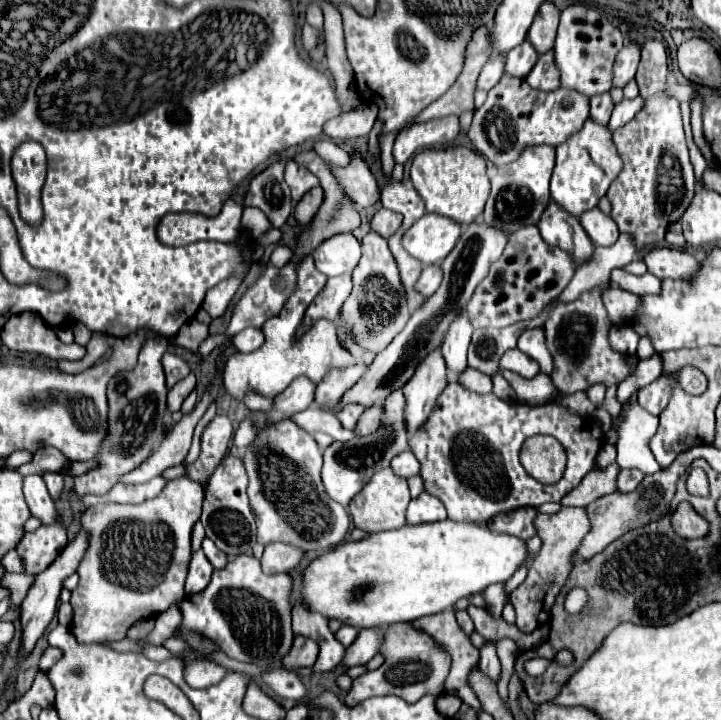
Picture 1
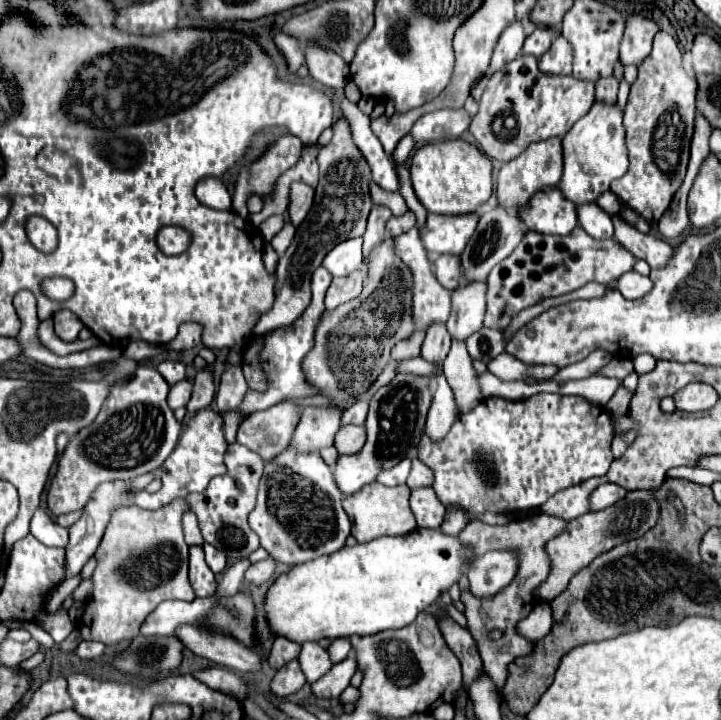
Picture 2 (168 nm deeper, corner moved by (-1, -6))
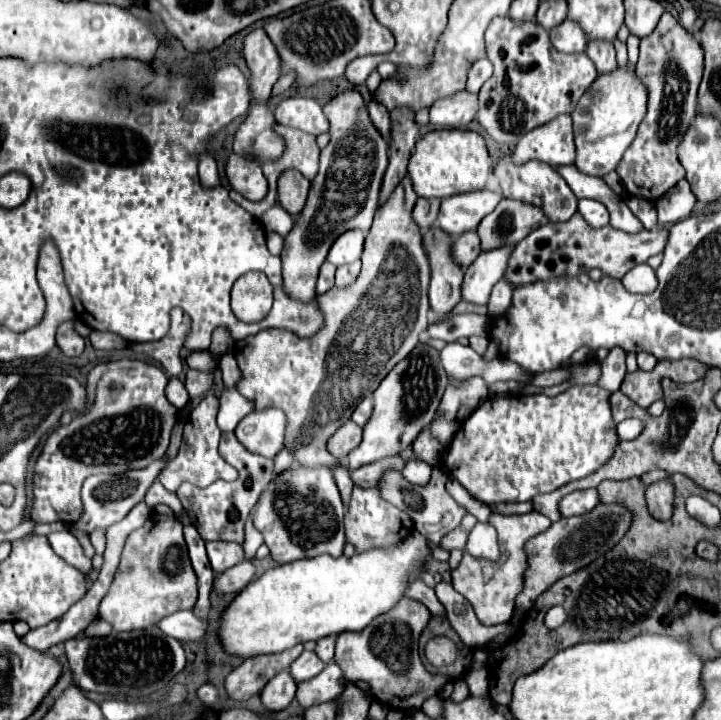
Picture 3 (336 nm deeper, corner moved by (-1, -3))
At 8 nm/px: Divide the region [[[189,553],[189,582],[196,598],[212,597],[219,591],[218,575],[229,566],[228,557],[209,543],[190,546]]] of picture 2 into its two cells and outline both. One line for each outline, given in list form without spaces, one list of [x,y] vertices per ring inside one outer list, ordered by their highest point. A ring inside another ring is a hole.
[[[204,543],[202,547],[207,565],[209,565],[211,571],[217,576],[223,574],[227,566],[229,566],[228,557],[225,556],[225,553],[219,551],[213,545],[209,545],[209,543]]]
[[[201,545],[189,548],[189,582],[193,586],[196,598],[212,597],[219,591],[219,579],[207,565]]]

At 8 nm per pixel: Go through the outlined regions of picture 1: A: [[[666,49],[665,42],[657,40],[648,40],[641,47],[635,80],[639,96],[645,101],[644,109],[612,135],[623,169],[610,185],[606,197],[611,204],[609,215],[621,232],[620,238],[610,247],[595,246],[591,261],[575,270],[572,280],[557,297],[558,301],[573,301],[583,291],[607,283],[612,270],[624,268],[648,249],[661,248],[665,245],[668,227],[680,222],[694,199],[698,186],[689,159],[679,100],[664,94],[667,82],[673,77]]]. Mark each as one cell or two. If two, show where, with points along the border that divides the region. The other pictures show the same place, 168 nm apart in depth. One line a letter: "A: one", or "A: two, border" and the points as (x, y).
A: two, border (621, 234), (625, 233), (631, 238), (634, 244), (634, 252), (637, 255)

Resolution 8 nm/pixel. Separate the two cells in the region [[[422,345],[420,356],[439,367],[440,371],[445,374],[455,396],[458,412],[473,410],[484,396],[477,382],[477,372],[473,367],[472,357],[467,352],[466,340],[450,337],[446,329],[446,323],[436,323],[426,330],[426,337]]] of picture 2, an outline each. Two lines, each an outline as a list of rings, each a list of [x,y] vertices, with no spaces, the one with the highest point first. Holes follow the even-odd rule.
[[[446,323],[432,324],[426,330],[420,356],[441,368],[443,361],[449,354],[451,341],[452,337],[447,332]]]
[[[454,339],[440,371],[445,374],[455,396],[458,412],[468,412],[484,398],[477,382],[477,372],[466,348],[466,340]]]

